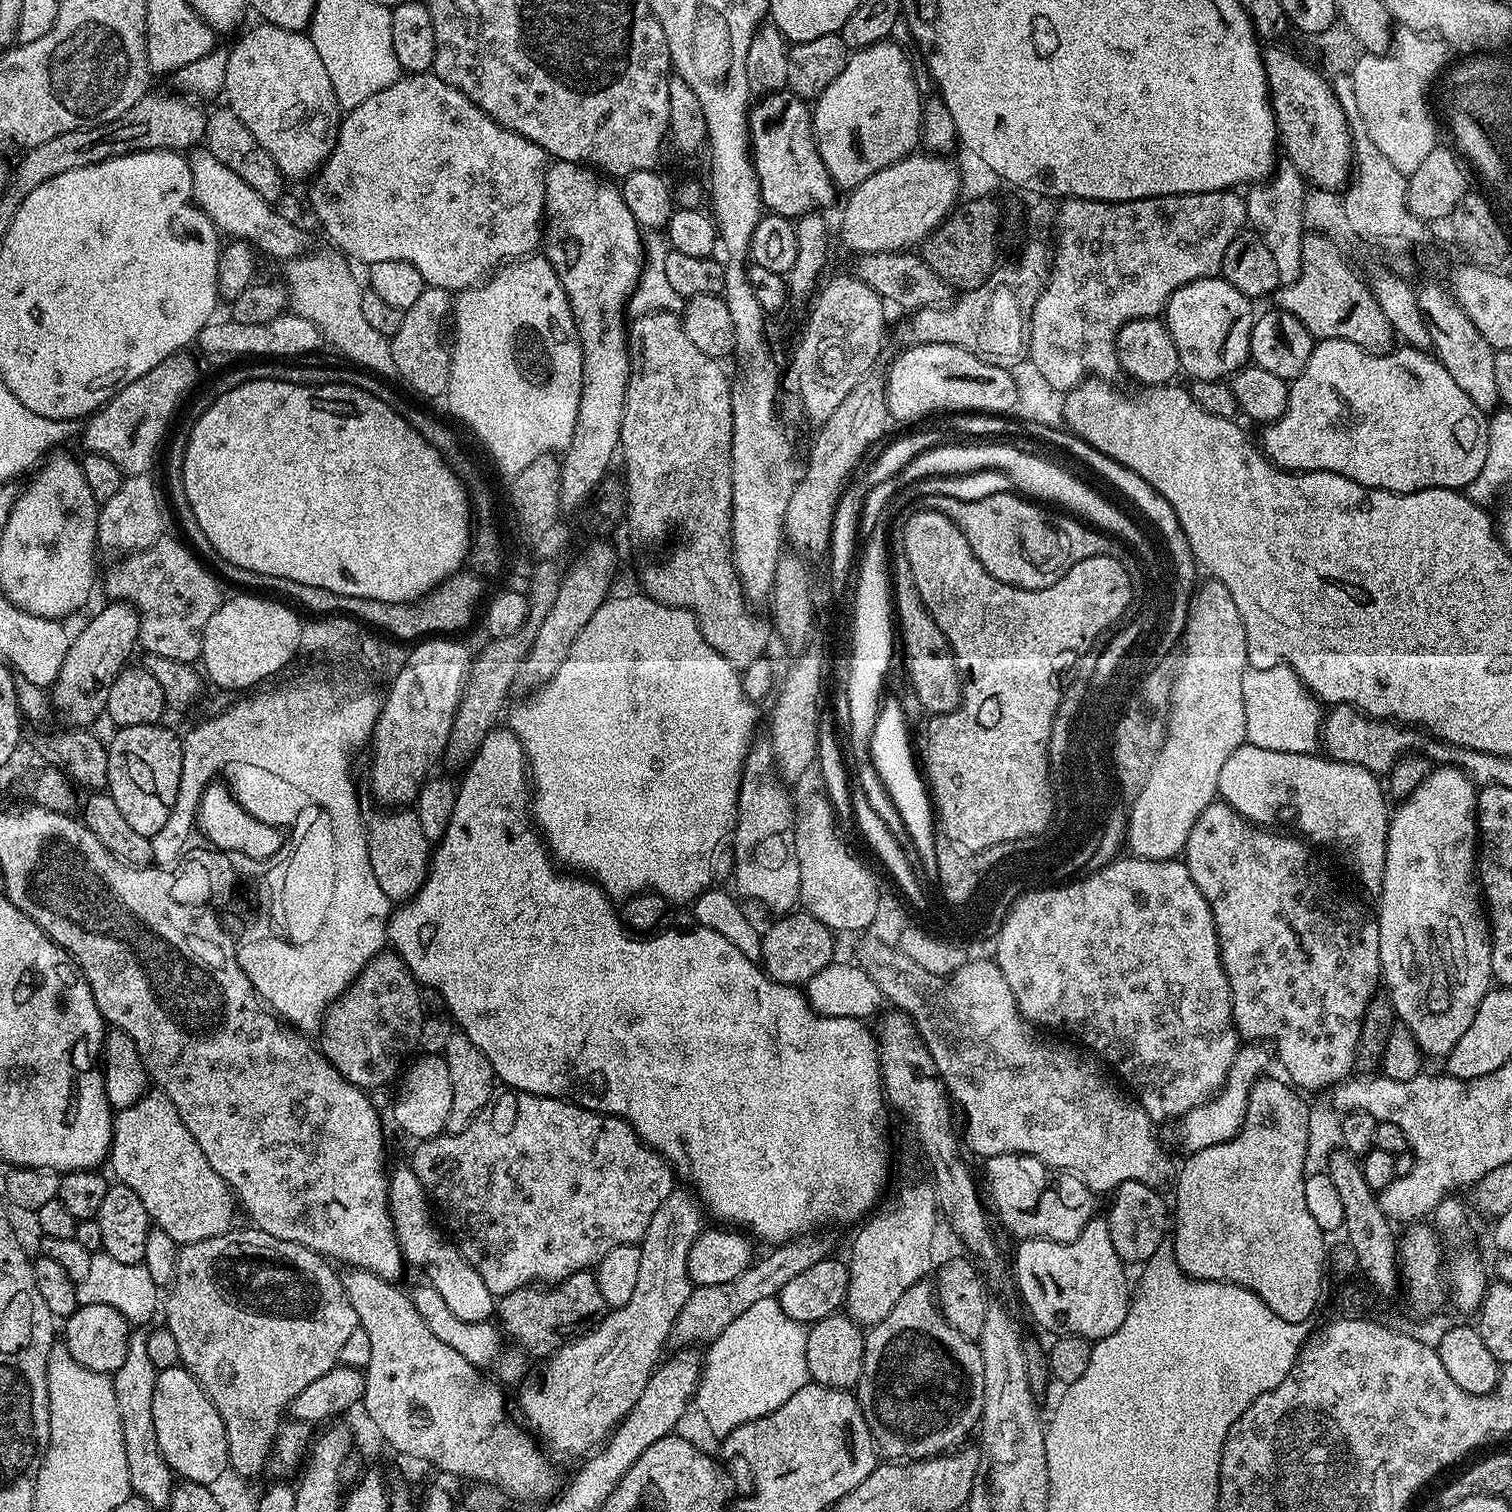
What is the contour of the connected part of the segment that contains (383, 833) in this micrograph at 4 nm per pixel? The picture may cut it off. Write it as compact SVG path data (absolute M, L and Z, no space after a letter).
M384 810L381 816L367 821L370 867L378 885L391 902L407 902L428 877L430 842L422 834L422 822L415 811Z

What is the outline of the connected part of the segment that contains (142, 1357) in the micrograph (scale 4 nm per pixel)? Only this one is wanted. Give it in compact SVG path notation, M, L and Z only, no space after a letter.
M136 1330L128 1337L126 1362L112 1376L114 1394L118 1398L118 1414L122 1418L122 1438L126 1442L126 1466L130 1470L132 1491L147 1500L153 1509L167 1509L172 1489L174 1473L165 1462L158 1446L158 1434L154 1431L154 1386L157 1369L146 1352L147 1338L143 1331Z

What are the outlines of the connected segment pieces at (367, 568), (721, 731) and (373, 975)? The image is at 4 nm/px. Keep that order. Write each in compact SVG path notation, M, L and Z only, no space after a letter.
M251 380L242 386L234 386L234 390L226 390L217 398L204 413L199 416L191 425L192 432L187 433L188 448L184 452L184 469L182 478L184 479L184 489L186 498L190 502L190 510L194 510L194 518L198 518L198 526L202 526L202 534L210 538L210 546L216 551L219 559L230 562L234 566L242 566L246 570L254 570L258 574L274 574L278 578L290 578L290 582L302 582L302 586L318 586L322 590L331 590L334 594L343 596L353 596L354 598L366 598L367 600L377 600L378 602L406 602L416 600L419 596L424 596L434 586L441 584L447 576L452 576L455 572L461 571L465 567L468 558L468 546L472 541L472 511L469 508L469 497L463 482L452 473L443 457L426 438L412 425L411 419L407 415L399 416L392 409L393 405L387 400L379 400L374 394L370 394L361 388L355 388L353 384L341 384L339 382L321 382L315 386L306 384L291 384L285 380Z
M643 594L615 596L598 606L594 618L586 622L582 634L578 634L574 646L570 646L570 654L566 654L562 666L558 666L551 678L543 681L541 688L544 689L537 696L518 705L509 714L508 720L506 716L506 724L518 738L524 758L528 761L534 791L530 810L553 861L573 873L595 880L613 901L623 902L628 897L647 890L680 906L687 900L688 904L705 895L706 889L713 883L712 851L716 848L716 840L722 839L724 835L727 837L733 831L744 763L748 757L748 749L758 736L757 705L746 698L738 669L726 662L726 658L722 658L722 654L718 654L718 650L714 650L714 646L710 646L706 638L702 638L693 612L663 604Z
M385 950L378 953L357 974L356 980L327 1008L318 1029L319 1051L352 1084L365 1090L386 1087L392 1079L396 1080L401 1075L410 1057L420 1048L422 1022L426 1015L424 1004L420 1001L420 992L421 985L416 983L412 971L395 951Z

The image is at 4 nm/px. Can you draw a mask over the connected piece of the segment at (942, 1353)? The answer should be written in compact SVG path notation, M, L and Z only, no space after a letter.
M928 1282L915 1284L914 1286L910 1286L910 1290L906 1290L906 1294L902 1294L902 1298L898 1298L898 1303L894 1305L894 1310L890 1310L890 1314L886 1314L886 1318L882 1318L882 1322L873 1324L867 1329L864 1337L862 1374L854 1389L854 1395L856 1401L860 1403L860 1409L866 1418L866 1422L870 1426L872 1439L875 1440L877 1449L883 1455L885 1452L888 1455L885 1457L889 1461L928 1460L931 1456L943 1456L951 1453L953 1450L959 1449L967 1441L964 1439L971 1432L975 1433L977 1431L980 1415L984 1409L984 1363L982 1362L980 1345L977 1341L958 1334L958 1330L954 1330L954 1326L950 1326L950 1322L946 1322L943 1312L940 1311L938 1296L934 1291L933 1285L931 1288Z

